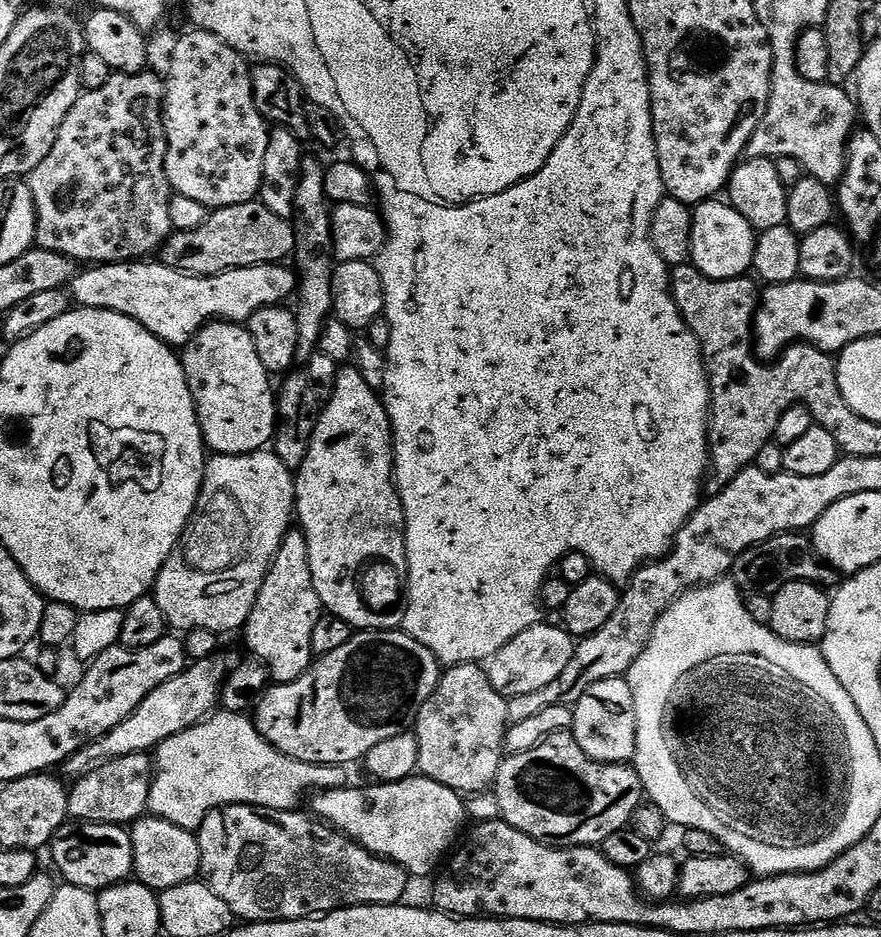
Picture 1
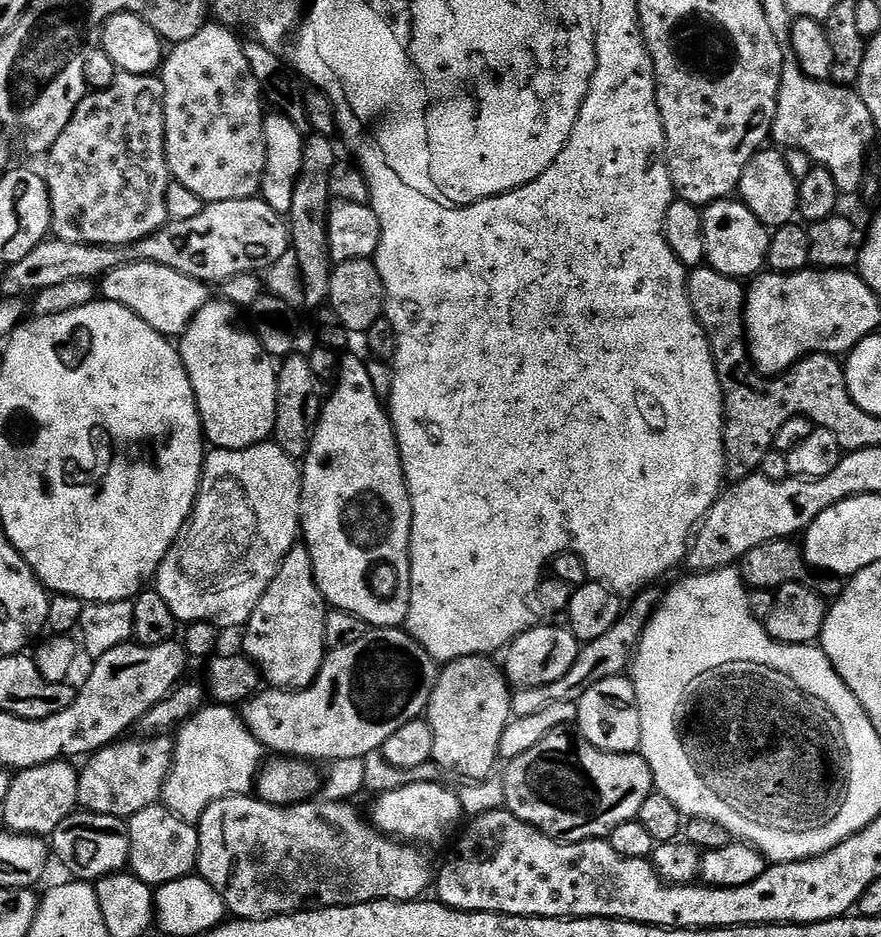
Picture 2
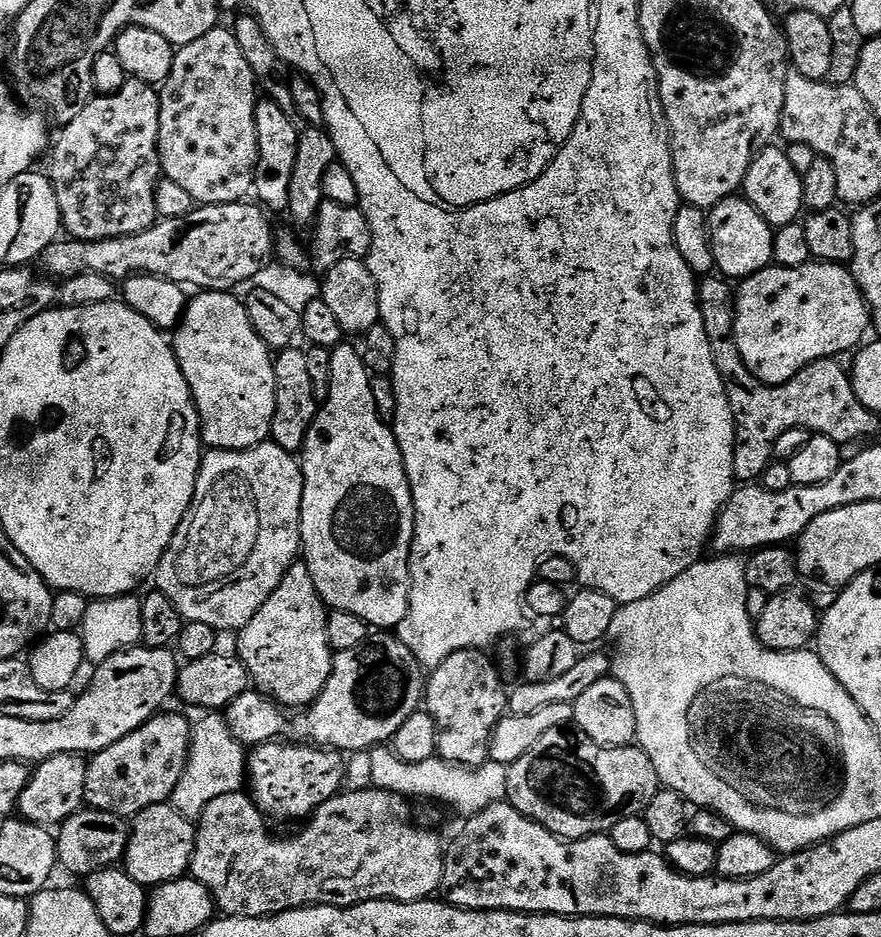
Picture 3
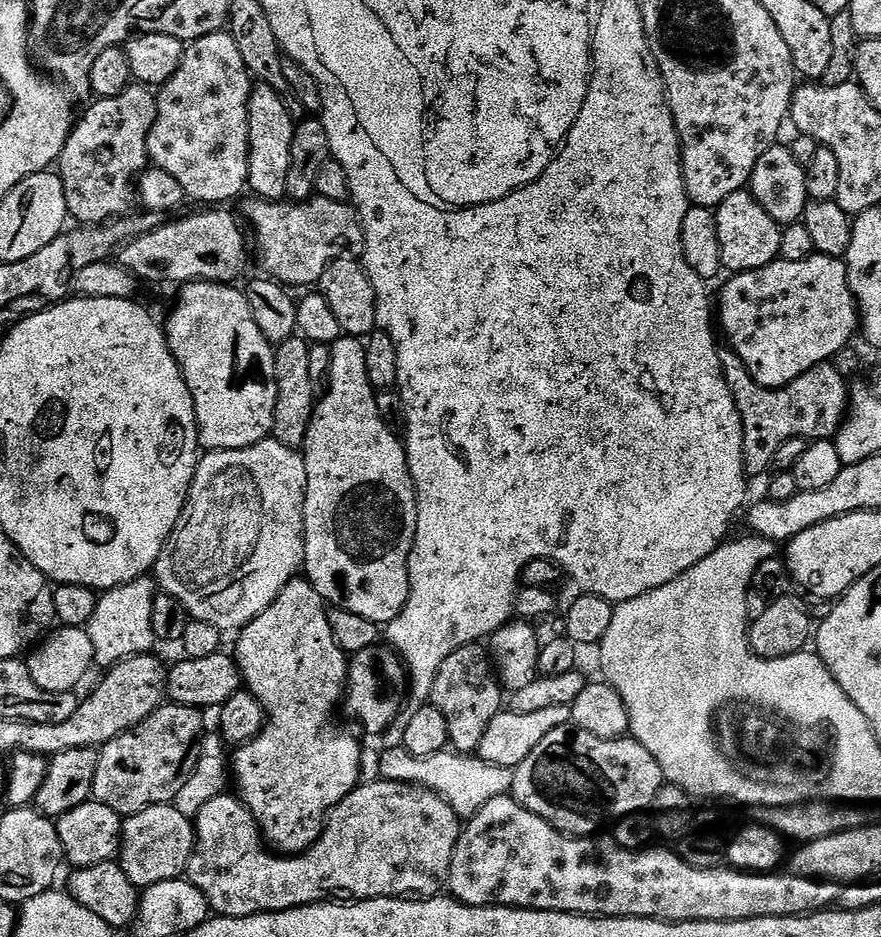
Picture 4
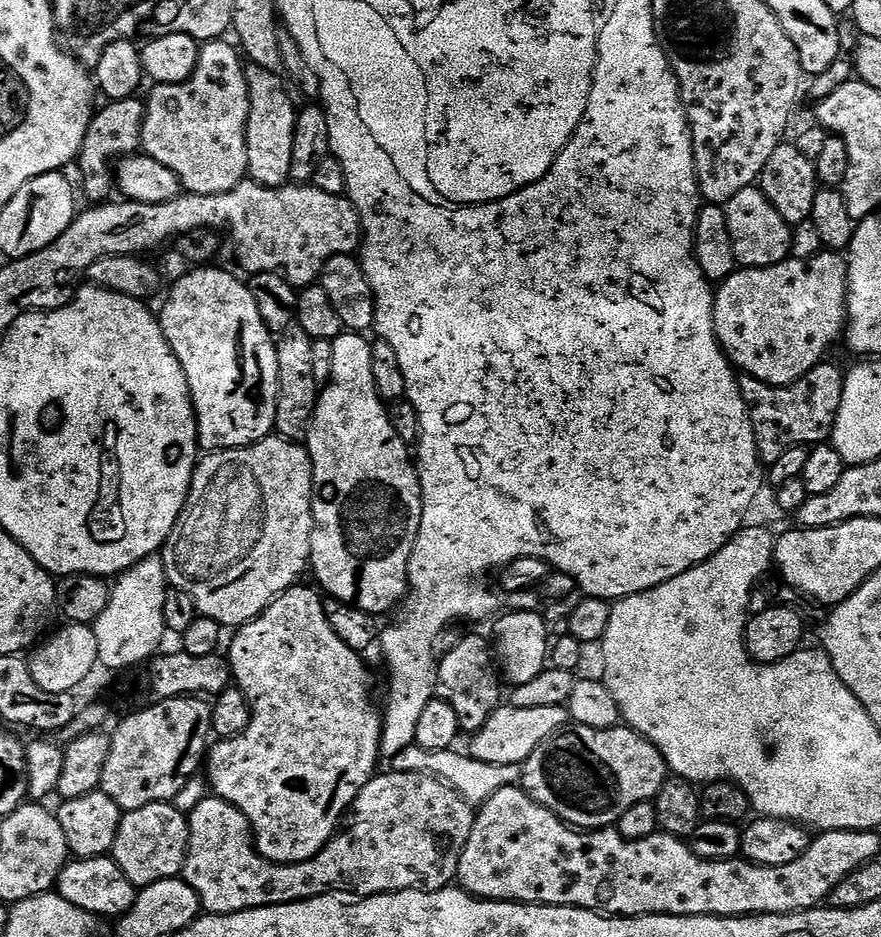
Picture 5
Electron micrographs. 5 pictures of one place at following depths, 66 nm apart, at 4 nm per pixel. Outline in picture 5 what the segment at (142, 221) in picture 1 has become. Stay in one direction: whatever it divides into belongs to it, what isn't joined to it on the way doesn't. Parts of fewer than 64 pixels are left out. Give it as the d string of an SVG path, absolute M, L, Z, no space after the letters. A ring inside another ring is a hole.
M140 98L130 100L114 100L105 103L93 115L90 122L90 130L86 130L86 138L82 142L82 150L78 157L78 165L80 164L80 176L84 179L84 192L82 188L82 196L84 196L93 205L103 204L109 199L108 196L114 192L114 165L123 160L125 156L135 156L141 151L142 145L142 126L144 125L144 106L145 101Z

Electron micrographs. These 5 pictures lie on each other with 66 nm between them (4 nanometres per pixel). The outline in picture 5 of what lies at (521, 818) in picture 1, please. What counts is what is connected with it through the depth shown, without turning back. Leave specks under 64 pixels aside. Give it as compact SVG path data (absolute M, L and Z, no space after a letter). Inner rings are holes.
M569 723L567 726L561 728L559 732L550 734L550 738L546 738L546 742L542 742L538 746L538 750L534 750L534 754L530 754L530 758L524 761L520 773L520 784L525 794L531 800L538 802L538 806L542 806L546 810L553 812L565 824L571 824L577 830L595 830L597 828L613 827L618 822L618 818L622 818L622 814L626 814L626 810L630 810L630 806L634 806L638 802L646 802L647 800L655 801L658 790L664 784L664 781L669 779L669 776L668 766L665 764L662 754L646 737L641 736L639 732L635 732L633 728L617 726L607 728L606 730L594 730L590 726Z

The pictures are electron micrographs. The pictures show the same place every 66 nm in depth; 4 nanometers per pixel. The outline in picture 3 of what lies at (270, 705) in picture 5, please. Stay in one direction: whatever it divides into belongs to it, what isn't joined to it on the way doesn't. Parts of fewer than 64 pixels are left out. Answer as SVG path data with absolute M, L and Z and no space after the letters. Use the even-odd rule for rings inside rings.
M297 562L290 566L282 582L278 582L278 590L274 590L274 594L266 598L262 610L258 610L254 618L250 618L246 627L239 629L237 636L240 637L236 640L234 652L247 666L251 683L285 709L303 710L309 704L316 703L320 691L328 685L334 655L326 634L328 613L324 599L314 586L314 578L310 578L310 570L304 563ZM299 742L259 744L246 760L246 780L254 793L256 805L269 821L300 820L311 817L318 806L344 788L346 760L335 750L309 746Z

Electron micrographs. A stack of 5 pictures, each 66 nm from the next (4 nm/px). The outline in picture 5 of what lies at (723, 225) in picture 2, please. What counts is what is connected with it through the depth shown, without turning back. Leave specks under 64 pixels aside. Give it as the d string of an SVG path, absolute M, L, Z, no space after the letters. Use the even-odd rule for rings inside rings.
M759 187L738 190L738 194L728 200L724 213L734 258L740 268L769 268L791 257L793 225L787 224L782 214L770 206Z

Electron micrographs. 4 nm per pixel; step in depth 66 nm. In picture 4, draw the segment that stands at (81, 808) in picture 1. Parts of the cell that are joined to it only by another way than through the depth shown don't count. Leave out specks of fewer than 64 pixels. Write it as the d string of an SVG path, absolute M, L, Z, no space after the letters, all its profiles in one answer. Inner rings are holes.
M165 702L155 708L145 720L138 722L138 726L106 742L99 749L100 757L94 773L91 799L102 806L110 806L110 810L114 810L122 818L138 814L150 806L173 803L178 790L182 790L190 774L194 774L194 766L198 766L200 744L206 735L204 716L205 713L199 708Z

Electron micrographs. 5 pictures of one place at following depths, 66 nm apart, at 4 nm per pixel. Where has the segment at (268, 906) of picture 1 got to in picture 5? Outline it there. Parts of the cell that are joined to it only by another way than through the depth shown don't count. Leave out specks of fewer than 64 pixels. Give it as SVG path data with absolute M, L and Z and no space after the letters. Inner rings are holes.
M381 771L372 781L360 788L356 801L343 821L342 827L332 841L314 858L297 864L275 864L261 856L256 848L252 827L230 802L212 794L198 806L194 806L188 817L188 853L184 859L182 879L198 894L200 907L213 916L229 916L245 910L289 904L319 896L331 896L349 892L352 898L381 896L383 892L406 892L423 890L436 892L449 887L456 880L458 862L462 850L470 838L470 830L476 821L473 805L466 803L452 787L434 776L406 774L405 772Z

